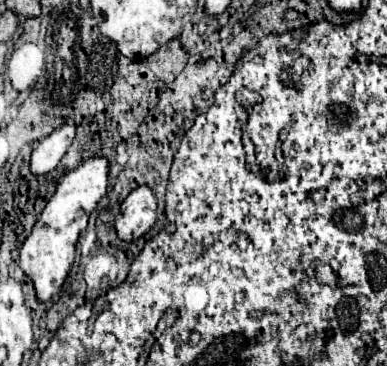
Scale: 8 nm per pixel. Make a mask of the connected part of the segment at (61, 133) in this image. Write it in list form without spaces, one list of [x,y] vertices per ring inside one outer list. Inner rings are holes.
[[[66,123],[54,129],[48,137],[44,137],[38,143],[36,149],[32,149],[32,155],[30,155],[32,175],[46,175],[56,169],[56,165],[60,163],[62,155],[66,153],[66,149],[74,139],[74,131],[76,131],[74,123]]]

